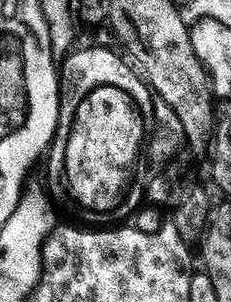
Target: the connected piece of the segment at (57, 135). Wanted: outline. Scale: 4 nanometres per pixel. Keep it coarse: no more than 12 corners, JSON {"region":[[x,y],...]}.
{"region":[[72,49],[58,67],[56,132],[47,174],[64,175],[75,112],[95,88],[119,87],[155,125],[155,94],[125,56]]}

